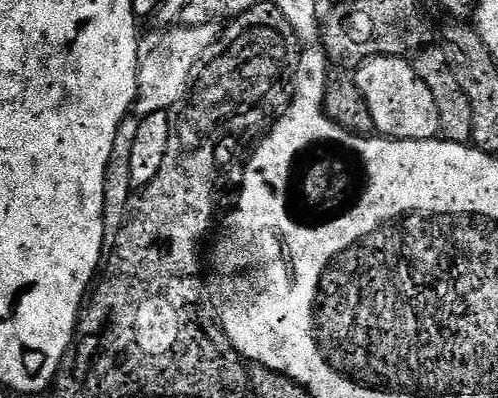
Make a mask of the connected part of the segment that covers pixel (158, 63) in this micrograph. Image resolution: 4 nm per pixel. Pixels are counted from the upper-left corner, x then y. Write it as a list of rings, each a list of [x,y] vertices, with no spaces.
[[[181,25],[168,30],[169,33],[149,54],[144,54],[137,70],[137,99],[135,109],[141,117],[152,113],[164,113],[185,100],[187,91],[193,80],[193,70],[197,68],[199,59],[215,43],[219,36],[218,26],[204,25],[191,27]]]

